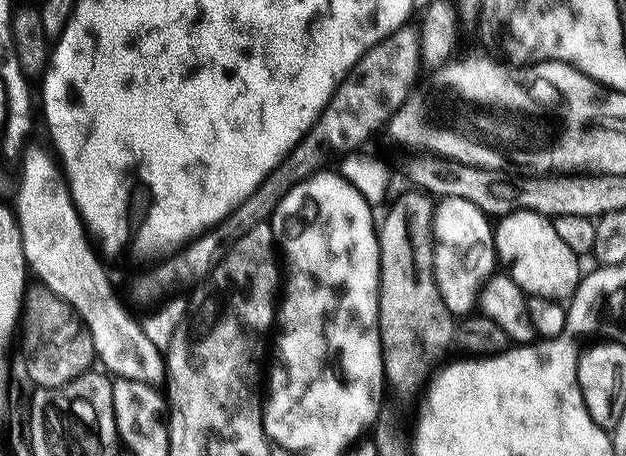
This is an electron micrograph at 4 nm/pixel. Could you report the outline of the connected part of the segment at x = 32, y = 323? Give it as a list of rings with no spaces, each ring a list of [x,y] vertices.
[[[42,286],[34,288],[30,291],[21,318],[22,326],[24,324],[23,352],[27,355],[27,376],[35,388],[60,388],[73,382],[73,378],[96,363],[93,338],[85,335],[79,317],[65,301]]]

